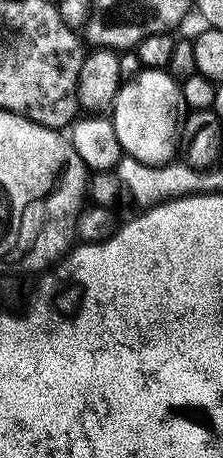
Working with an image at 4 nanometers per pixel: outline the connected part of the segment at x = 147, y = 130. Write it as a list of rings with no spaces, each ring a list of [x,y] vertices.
[[[144,68],[134,78],[125,79],[119,89],[117,96],[114,98],[114,101],[112,103],[112,111],[114,110],[114,114],[112,113],[112,121],[114,127],[116,128],[116,134],[118,136],[118,139],[120,140],[120,144],[122,145],[123,151],[125,151],[127,155],[130,155],[140,161],[144,161],[144,163],[148,165],[163,166],[166,163],[173,163],[176,158],[176,156],[174,156],[174,153],[176,153],[177,150],[179,153],[180,150],[180,114],[178,118],[178,106],[180,110],[180,107],[182,105],[182,87],[175,80],[175,78],[172,77],[171,74],[169,74],[166,70],[148,70]]]

